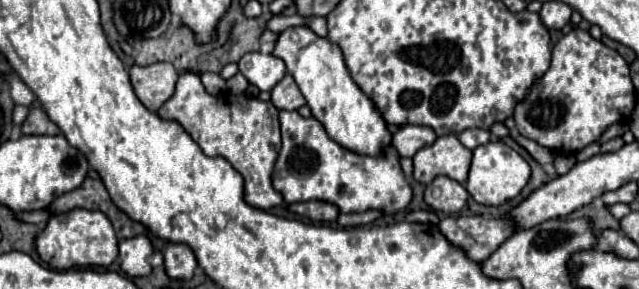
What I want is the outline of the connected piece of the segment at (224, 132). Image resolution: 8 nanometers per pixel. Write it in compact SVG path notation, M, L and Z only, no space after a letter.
M183 72L177 80L175 94L159 108L157 112L163 120L175 120L179 122L185 132L201 146L201 150L207 156L223 156L243 178L245 178L245 202L253 208L269 210L273 206L279 206L283 202L281 194L273 190L271 186L271 172L273 164L277 158L277 148L281 146L281 132L279 132L279 110L271 102L257 100L247 94L221 94L221 96L211 96L205 92L201 80L193 72Z

